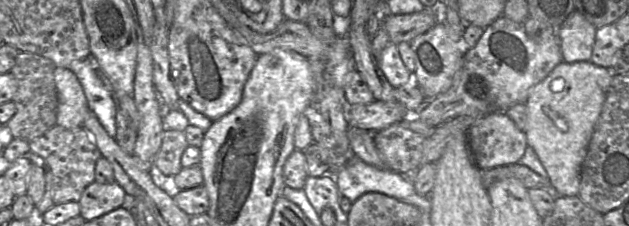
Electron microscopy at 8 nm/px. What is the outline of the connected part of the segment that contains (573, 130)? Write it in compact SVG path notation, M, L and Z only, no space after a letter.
M590 60L574 63L562 61L545 79L531 88L524 102L527 107L524 129L527 145L535 151L558 196L578 196L582 165L612 79L611 71L594 65Z

